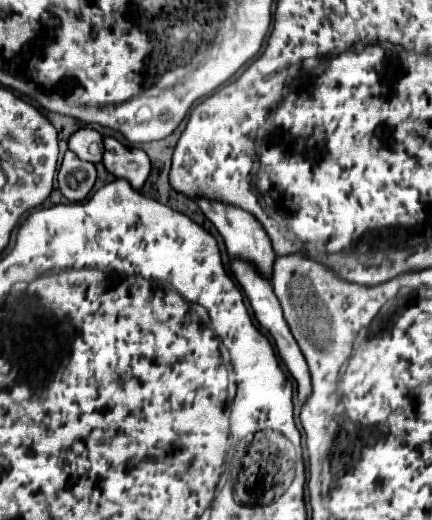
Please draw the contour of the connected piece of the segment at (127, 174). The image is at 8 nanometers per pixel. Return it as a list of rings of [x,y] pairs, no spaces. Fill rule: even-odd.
[[[105,136],[103,146],[105,146],[105,154],[103,154],[105,168],[113,176],[129,180],[131,186],[135,190],[139,190],[145,184],[145,180],[149,176],[149,170],[151,170],[149,156],[139,148],[123,146],[113,136]]]

